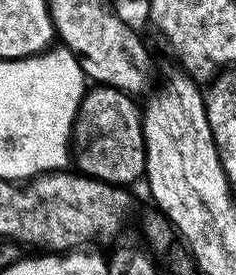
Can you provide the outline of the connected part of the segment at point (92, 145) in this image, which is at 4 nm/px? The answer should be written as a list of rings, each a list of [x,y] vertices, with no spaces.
[[[95,85],[92,88],[92,91],[91,88],[84,90],[83,99],[75,113],[75,123],[71,126],[74,166],[82,174],[109,184],[130,185],[134,179],[142,180],[147,170],[147,162],[143,149],[143,117],[136,100],[127,92],[118,91],[116,87]]]

